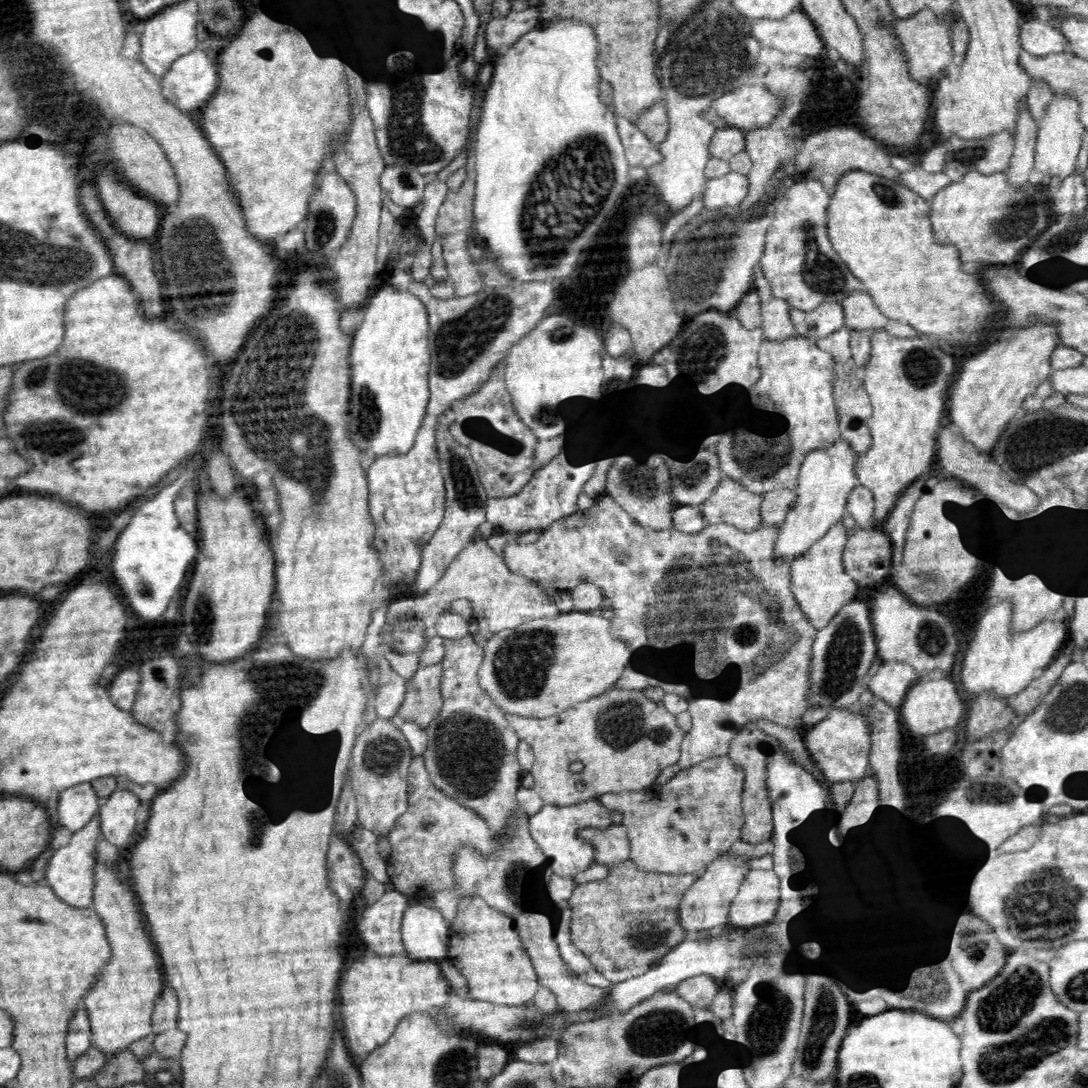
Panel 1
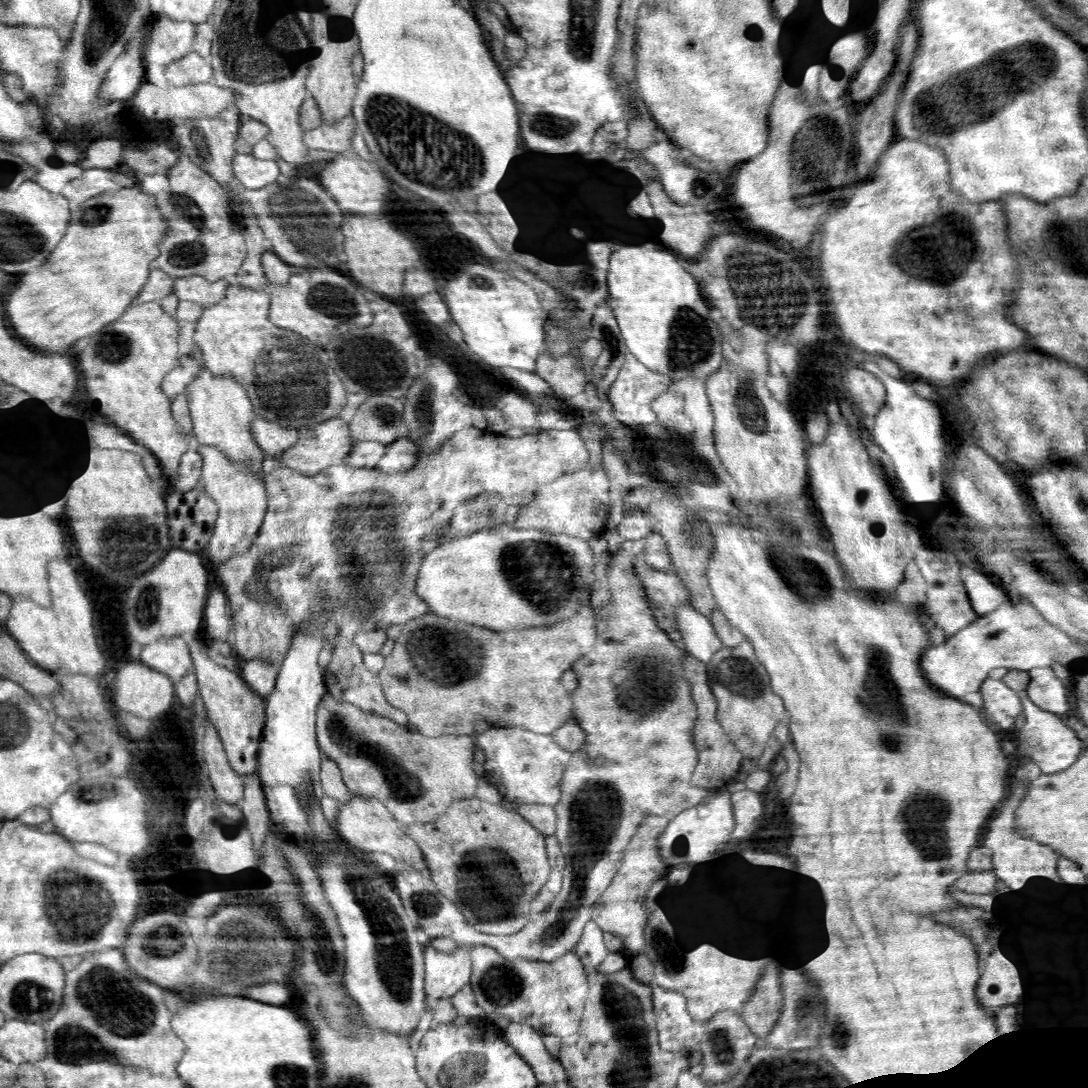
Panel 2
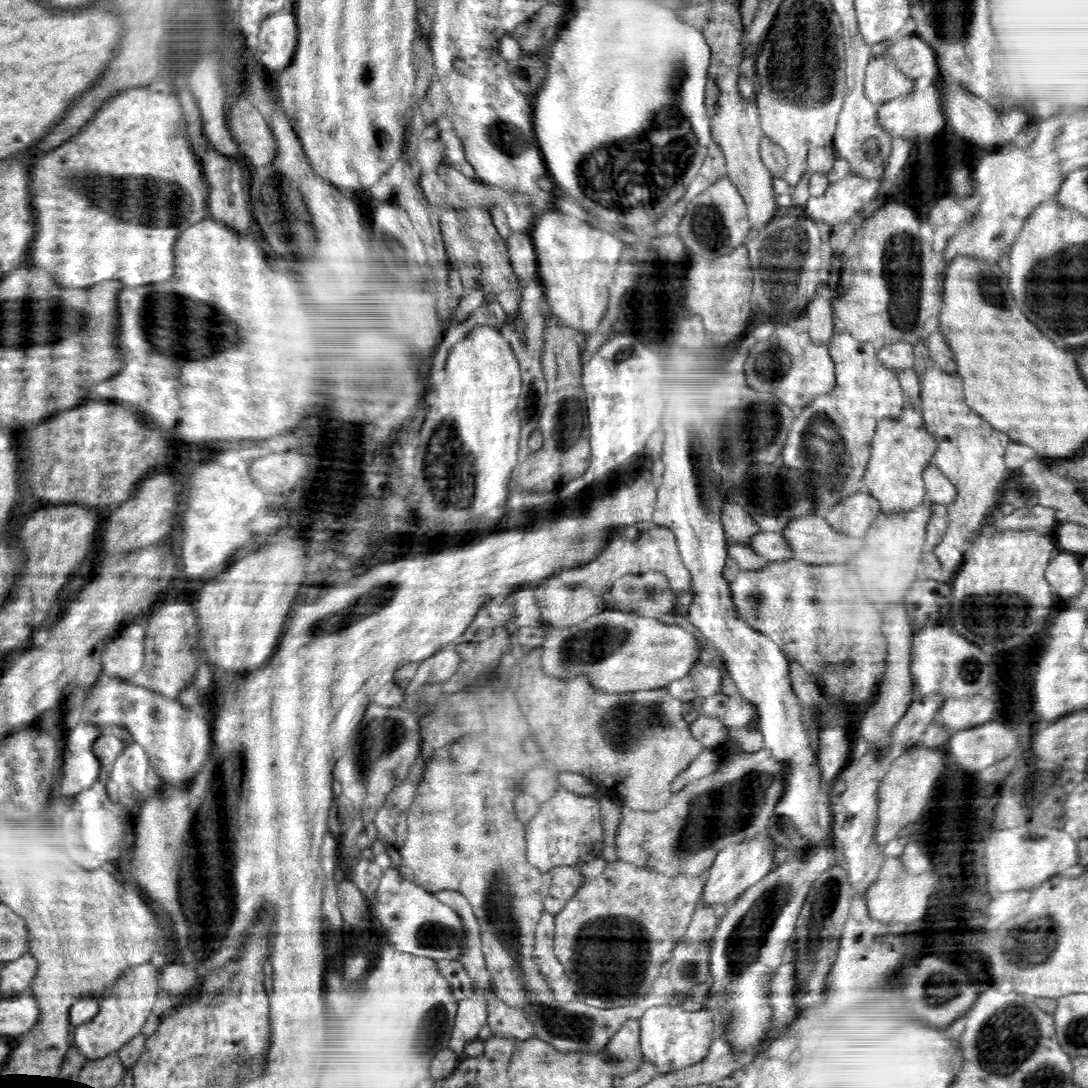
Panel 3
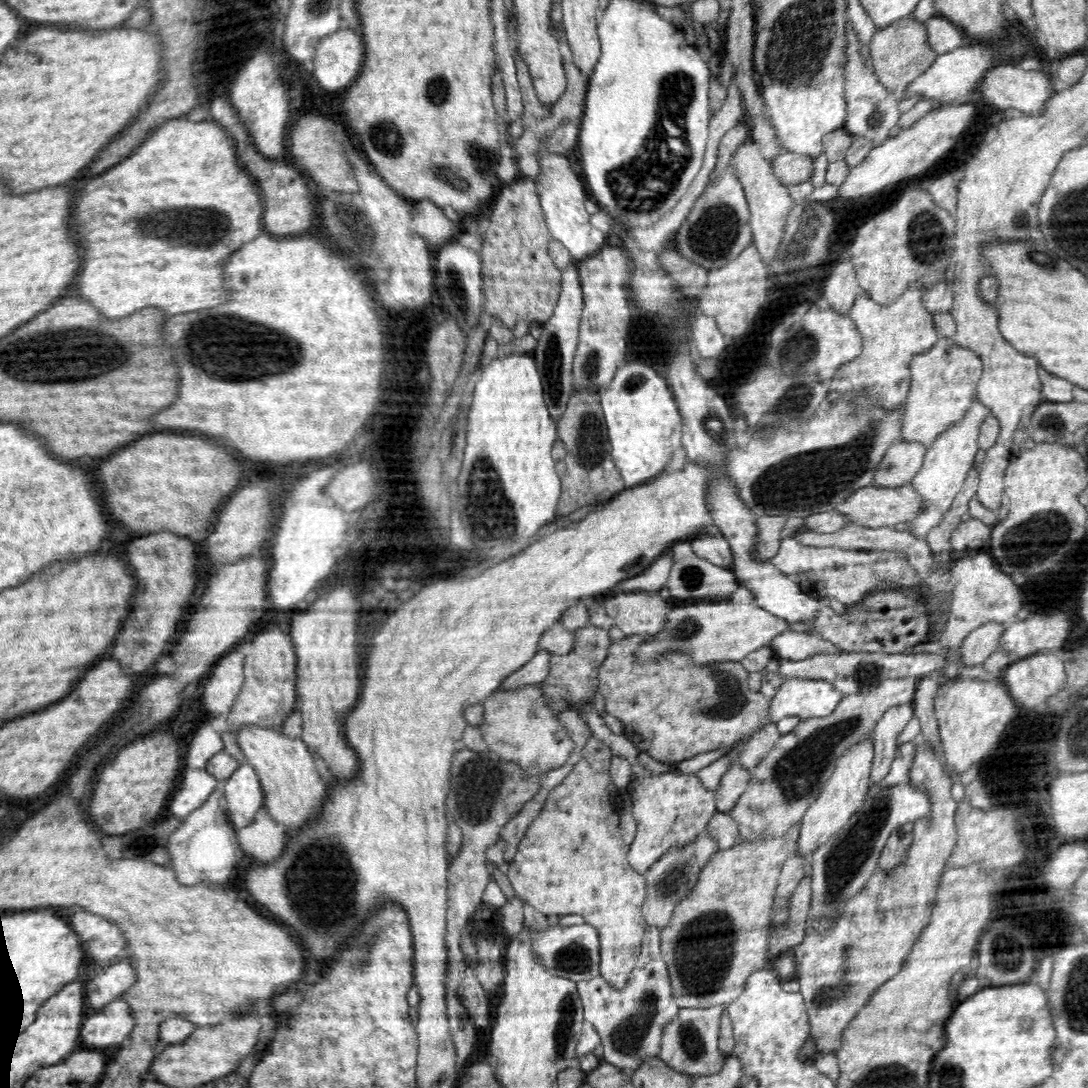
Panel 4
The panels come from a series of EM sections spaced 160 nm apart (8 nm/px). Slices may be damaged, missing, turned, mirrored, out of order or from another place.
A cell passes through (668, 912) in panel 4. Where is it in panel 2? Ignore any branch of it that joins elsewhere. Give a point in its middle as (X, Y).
(540, 817)

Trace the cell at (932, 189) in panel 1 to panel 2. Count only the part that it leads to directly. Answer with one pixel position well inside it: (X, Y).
(94, 182)

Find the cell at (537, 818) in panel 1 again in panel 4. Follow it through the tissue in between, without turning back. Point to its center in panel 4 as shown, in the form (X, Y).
(669, 811)

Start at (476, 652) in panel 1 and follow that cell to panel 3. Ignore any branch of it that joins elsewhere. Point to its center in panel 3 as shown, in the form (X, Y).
(463, 830)

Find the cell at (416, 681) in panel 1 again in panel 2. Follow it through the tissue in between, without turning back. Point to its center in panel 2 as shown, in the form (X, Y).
(661, 590)

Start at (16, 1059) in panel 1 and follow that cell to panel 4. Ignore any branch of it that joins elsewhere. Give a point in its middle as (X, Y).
(110, 1026)

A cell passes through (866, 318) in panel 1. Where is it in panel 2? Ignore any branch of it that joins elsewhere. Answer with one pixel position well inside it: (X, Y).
(158, 283)

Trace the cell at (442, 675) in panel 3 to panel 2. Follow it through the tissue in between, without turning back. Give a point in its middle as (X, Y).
(696, 634)

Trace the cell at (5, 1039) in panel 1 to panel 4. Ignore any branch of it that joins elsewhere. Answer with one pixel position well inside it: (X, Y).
(111, 985)

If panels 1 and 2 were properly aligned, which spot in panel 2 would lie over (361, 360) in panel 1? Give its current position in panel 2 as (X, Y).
(679, 280)

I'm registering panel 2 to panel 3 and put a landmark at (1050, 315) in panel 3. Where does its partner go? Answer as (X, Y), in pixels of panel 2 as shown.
(26, 249)

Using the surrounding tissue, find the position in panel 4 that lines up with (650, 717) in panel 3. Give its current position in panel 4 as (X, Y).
(727, 698)

